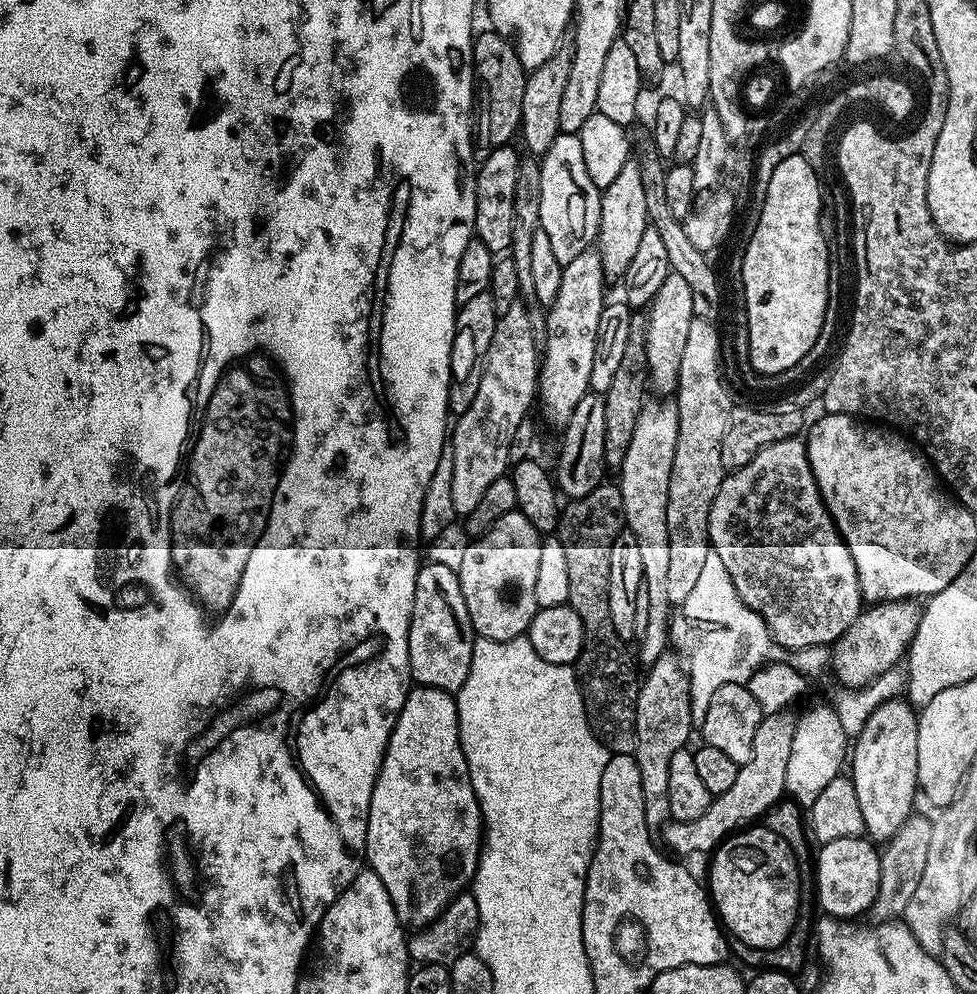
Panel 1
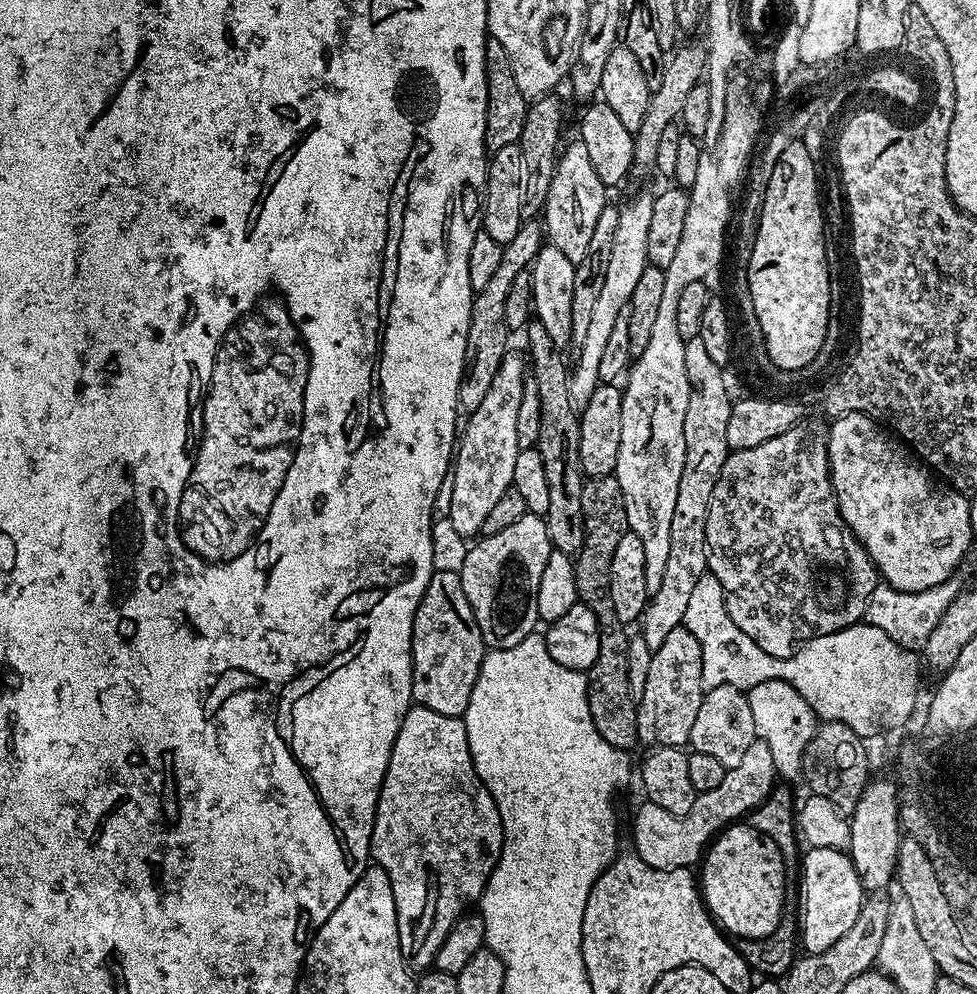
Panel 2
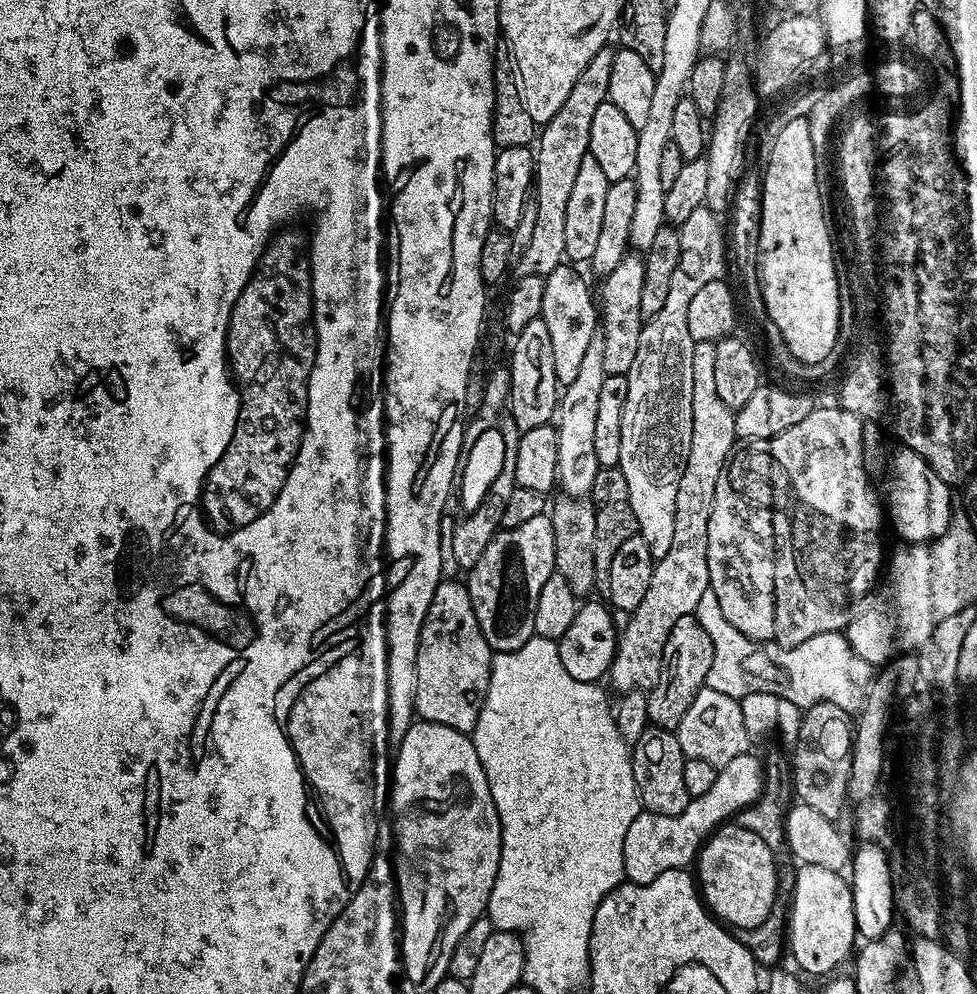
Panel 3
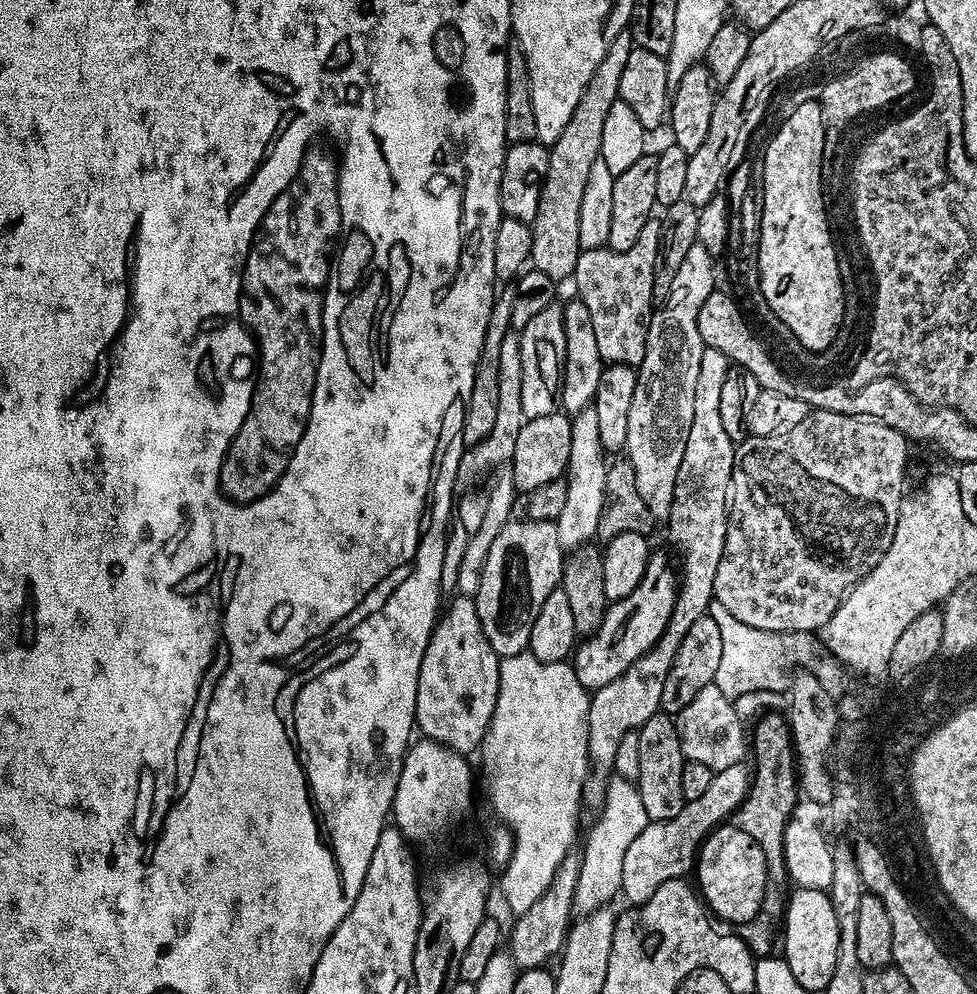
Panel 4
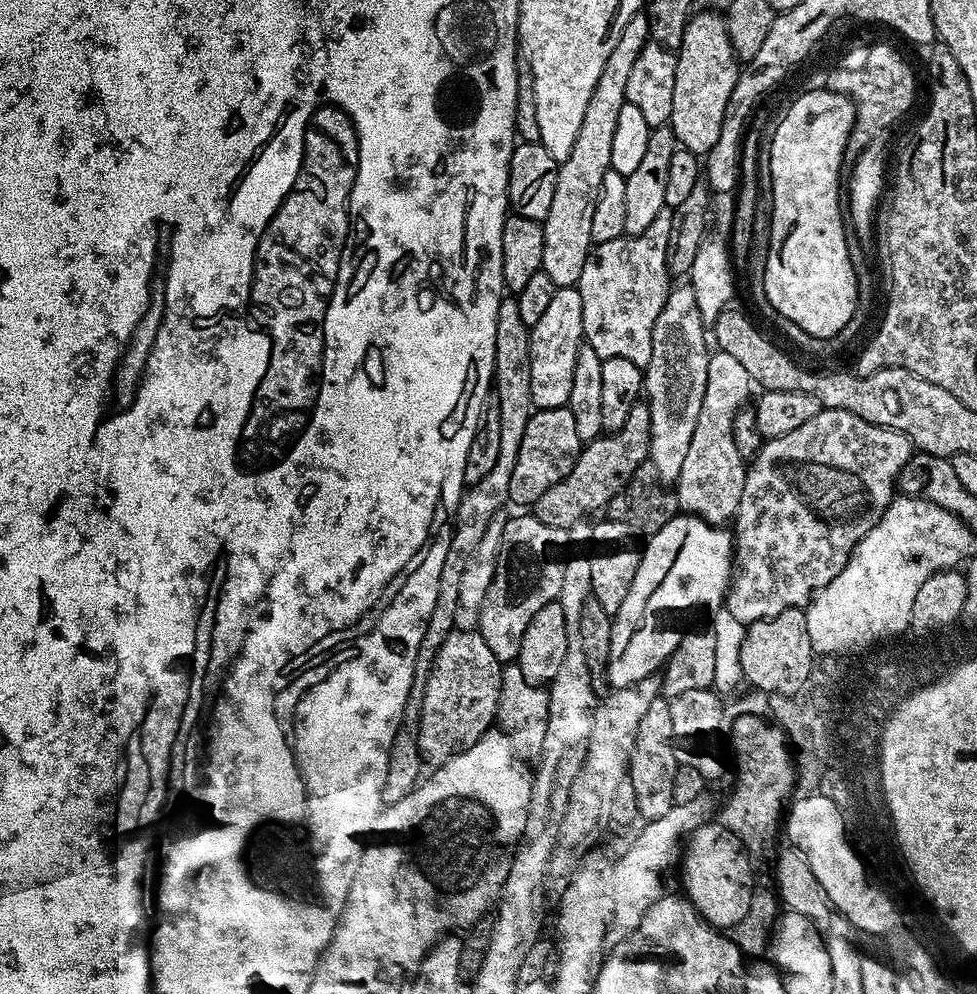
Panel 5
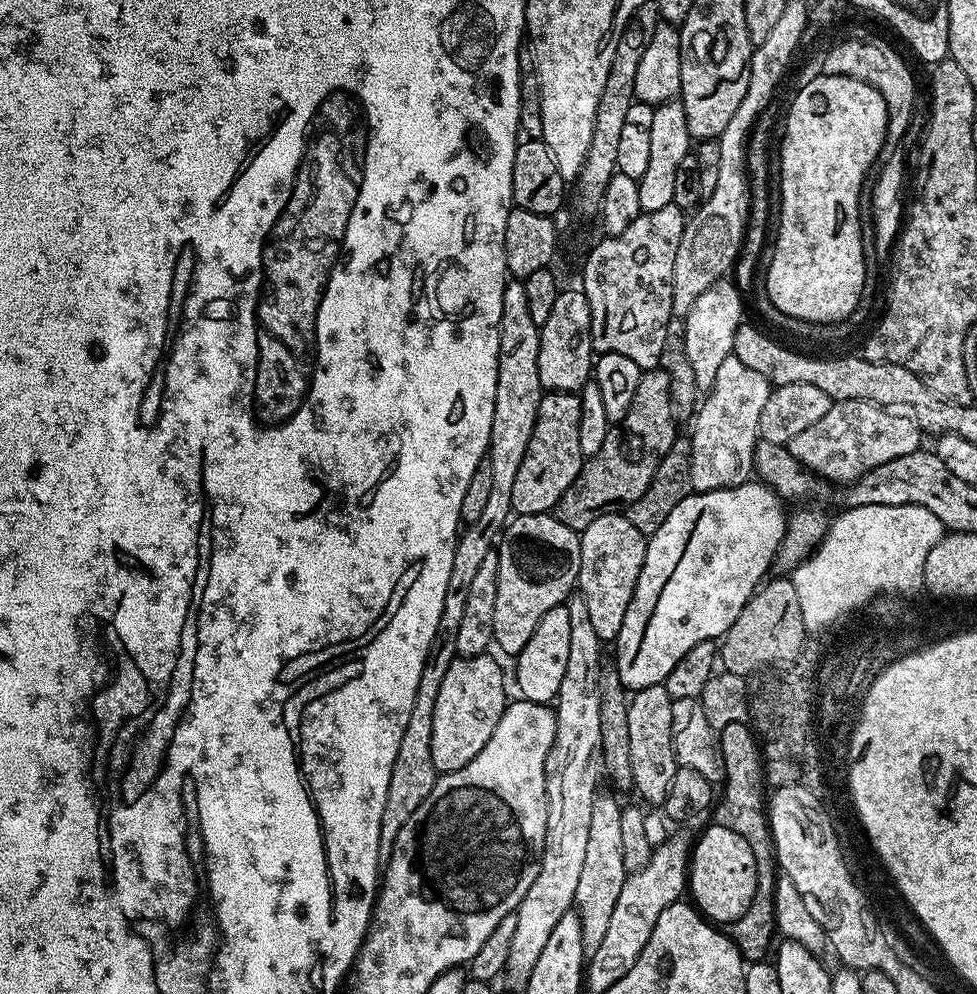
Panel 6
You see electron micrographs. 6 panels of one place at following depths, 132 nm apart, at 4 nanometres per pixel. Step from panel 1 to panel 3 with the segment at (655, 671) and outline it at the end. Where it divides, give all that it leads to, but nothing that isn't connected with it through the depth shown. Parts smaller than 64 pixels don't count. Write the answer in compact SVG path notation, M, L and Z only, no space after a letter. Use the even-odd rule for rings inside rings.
M695 615L678 618L678 622L674 622L674 630L670 630L670 638L664 647L658 682L647 693L648 723L651 727L674 730L678 722L682 722L686 710L690 710L690 702L698 698L698 694L708 683L710 662L714 662L714 642L710 642L710 634L702 630Z

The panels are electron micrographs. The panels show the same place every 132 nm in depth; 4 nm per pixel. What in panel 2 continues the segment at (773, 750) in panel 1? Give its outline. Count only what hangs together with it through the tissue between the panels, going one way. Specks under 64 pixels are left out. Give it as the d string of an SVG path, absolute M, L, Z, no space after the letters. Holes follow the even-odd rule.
M757 738L750 750L746 750L742 762L725 771L722 786L714 786L714 790L697 795L690 814L675 816L662 810L662 806L641 802L636 808L636 817L632 820L631 847L636 856L642 858L642 862L646 862L646 866L691 869L692 863L701 859L713 837L733 822L747 817L757 804L765 800L777 780L770 746L766 746L766 742Z

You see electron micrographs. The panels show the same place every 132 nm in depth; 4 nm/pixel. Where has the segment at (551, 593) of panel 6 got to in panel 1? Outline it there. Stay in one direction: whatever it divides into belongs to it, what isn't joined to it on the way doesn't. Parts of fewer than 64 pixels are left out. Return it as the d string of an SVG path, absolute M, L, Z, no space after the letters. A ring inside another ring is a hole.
M517 510L502 514L486 535L466 546L458 575L472 631L479 639L506 642L527 633L537 610L534 581L542 552L541 539L542 534L526 514Z

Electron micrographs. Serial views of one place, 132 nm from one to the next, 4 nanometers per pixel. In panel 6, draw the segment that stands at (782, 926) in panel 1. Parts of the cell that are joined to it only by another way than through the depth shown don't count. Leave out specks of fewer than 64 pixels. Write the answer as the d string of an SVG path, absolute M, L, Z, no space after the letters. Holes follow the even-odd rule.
M715 823L701 834L700 841L694 844L690 852L690 896L691 892L695 907L717 925L727 926L733 920L742 918L742 914L746 914L746 906L750 906L756 893L756 863L754 854L742 834L734 834L734 830L726 830L726 826L718 826Z

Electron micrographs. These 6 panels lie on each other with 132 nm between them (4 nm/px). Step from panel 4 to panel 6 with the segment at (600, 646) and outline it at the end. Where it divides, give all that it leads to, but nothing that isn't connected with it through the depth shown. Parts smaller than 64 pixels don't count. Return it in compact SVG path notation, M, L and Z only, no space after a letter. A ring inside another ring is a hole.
M763 482L693 492L674 506L670 518L666 518L648 540L642 574L638 574L638 586L634 586L634 598L626 610L626 618L622 618L622 630L614 641L614 666L629 693L663 684L670 670L674 670L674 666L678 666L698 642L719 641L730 626L734 626L734 618L742 614L748 599L769 575L768 567L771 569L776 563L780 543L788 529L789 513L784 512L784 507L785 501Z

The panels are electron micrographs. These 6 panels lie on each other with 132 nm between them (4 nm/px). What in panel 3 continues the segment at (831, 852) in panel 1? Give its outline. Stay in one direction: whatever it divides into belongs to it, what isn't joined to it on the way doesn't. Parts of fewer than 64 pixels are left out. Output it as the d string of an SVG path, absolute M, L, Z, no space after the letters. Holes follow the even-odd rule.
M800 864L796 869L796 885L792 891L790 919L786 932L790 956L792 952L797 966L802 971L809 972L812 976L825 975L824 977L835 973L835 968L848 955L848 959L853 955L854 945L858 940L851 883L841 873L826 870L826 866Z

